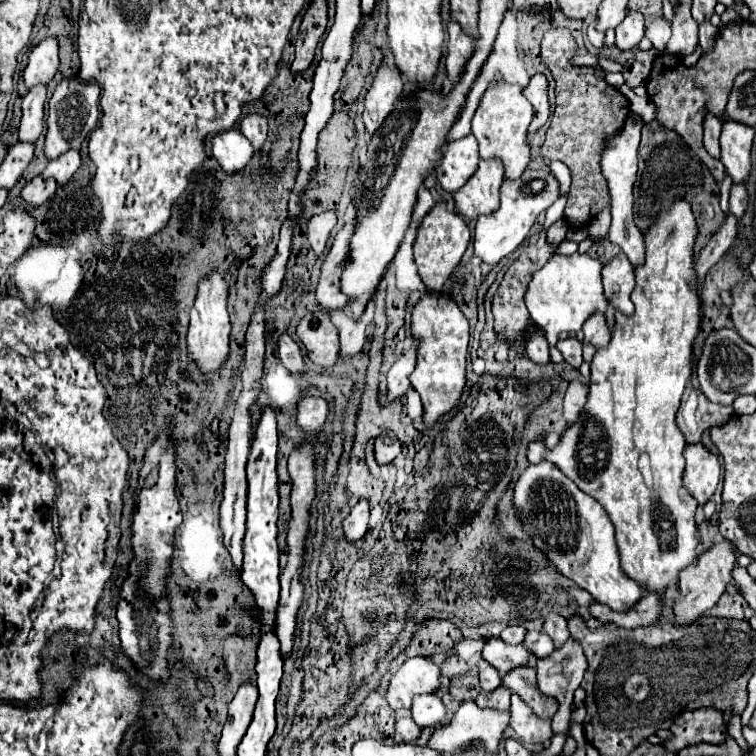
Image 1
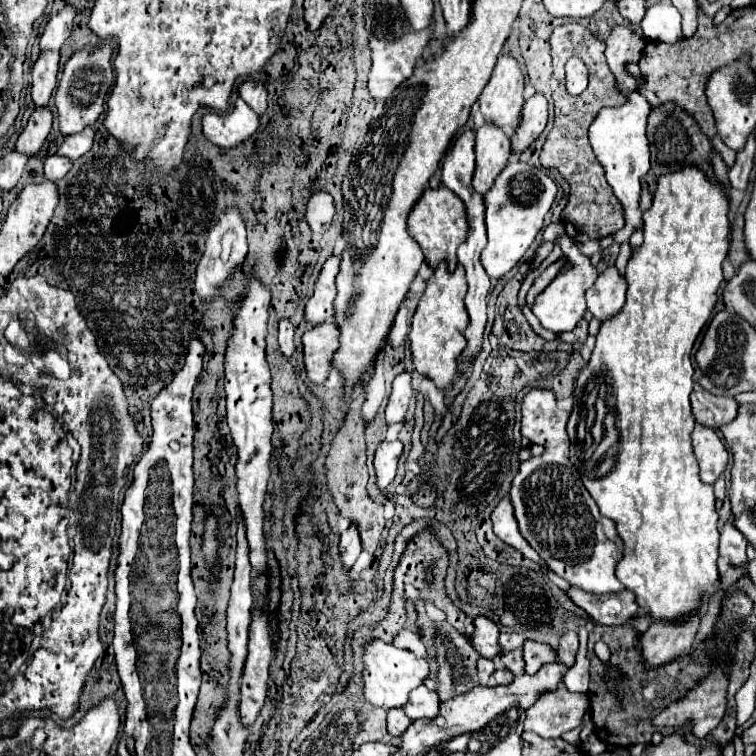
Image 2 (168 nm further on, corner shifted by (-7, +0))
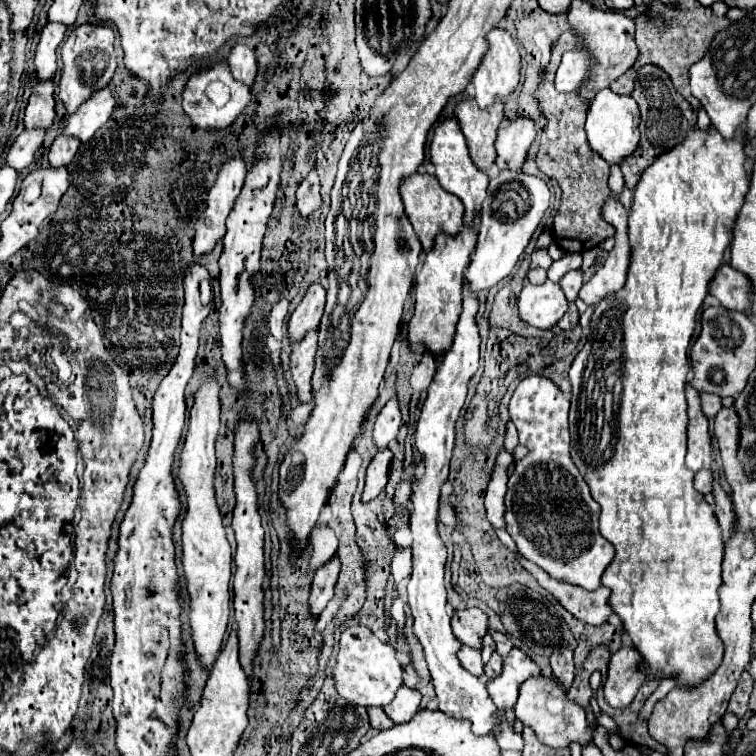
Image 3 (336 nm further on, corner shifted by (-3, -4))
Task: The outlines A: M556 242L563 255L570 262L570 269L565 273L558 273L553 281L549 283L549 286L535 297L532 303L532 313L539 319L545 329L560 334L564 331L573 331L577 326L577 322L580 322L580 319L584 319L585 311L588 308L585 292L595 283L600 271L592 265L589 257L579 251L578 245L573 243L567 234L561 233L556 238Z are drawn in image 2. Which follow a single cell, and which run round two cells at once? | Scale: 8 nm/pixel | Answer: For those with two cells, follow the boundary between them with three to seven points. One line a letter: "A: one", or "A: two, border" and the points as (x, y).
A: one

